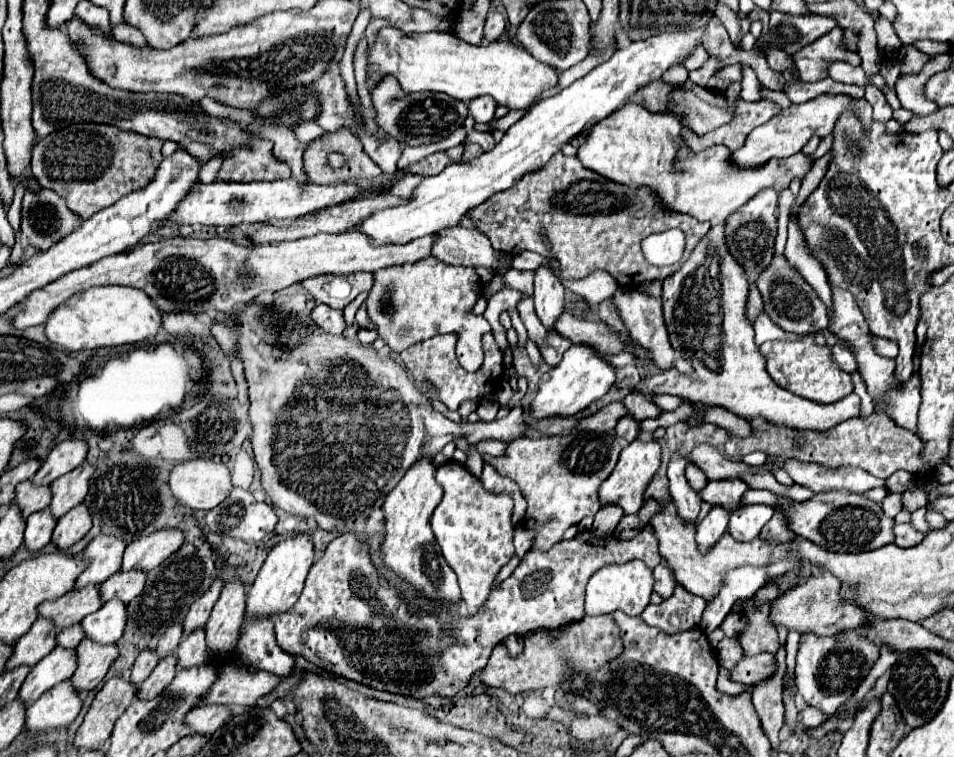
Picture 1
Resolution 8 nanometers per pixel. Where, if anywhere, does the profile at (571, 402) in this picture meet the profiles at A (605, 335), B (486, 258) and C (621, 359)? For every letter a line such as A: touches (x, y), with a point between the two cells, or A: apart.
A: touches (587, 346)
B: apart
C: touches (606, 361)

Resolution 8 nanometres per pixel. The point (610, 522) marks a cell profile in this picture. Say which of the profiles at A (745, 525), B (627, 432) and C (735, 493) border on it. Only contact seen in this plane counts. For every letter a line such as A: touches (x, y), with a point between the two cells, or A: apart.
A: apart
B: apart
C: apart

